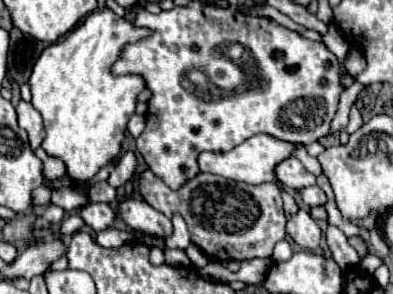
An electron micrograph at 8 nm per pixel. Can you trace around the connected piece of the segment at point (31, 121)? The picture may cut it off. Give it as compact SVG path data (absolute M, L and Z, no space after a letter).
M21 101L17 105L17 115L19 115L19 127L23 127L27 131L31 149L35 151L43 143L43 137L45 137L43 119L41 119L39 111L31 103L25 103L25 101Z

